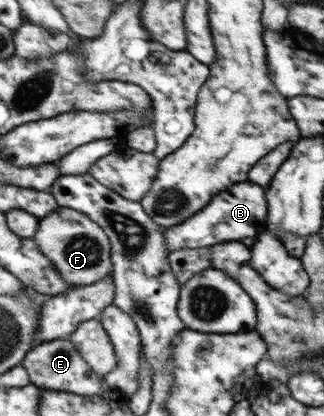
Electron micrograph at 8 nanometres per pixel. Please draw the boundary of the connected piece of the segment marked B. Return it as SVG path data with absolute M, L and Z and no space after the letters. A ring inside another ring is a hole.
M250 180L233 184L219 192L212 201L198 213L165 230L165 248L176 252L182 248L202 248L226 241L240 241L256 237L266 231L268 214L266 188Z

